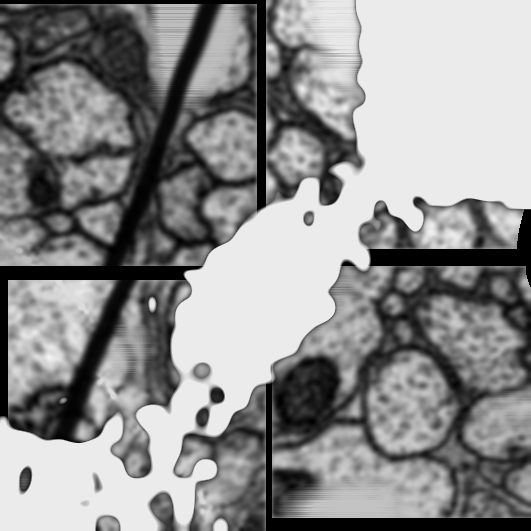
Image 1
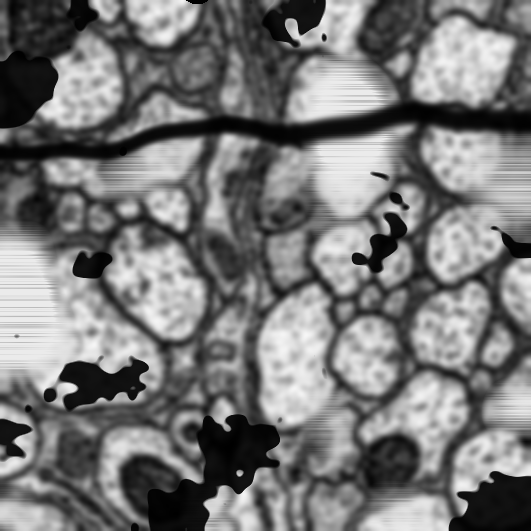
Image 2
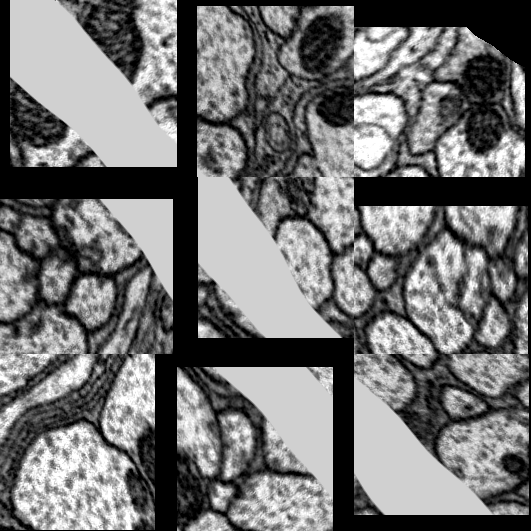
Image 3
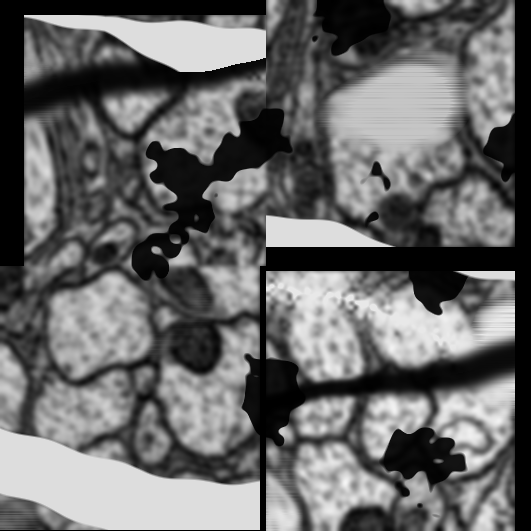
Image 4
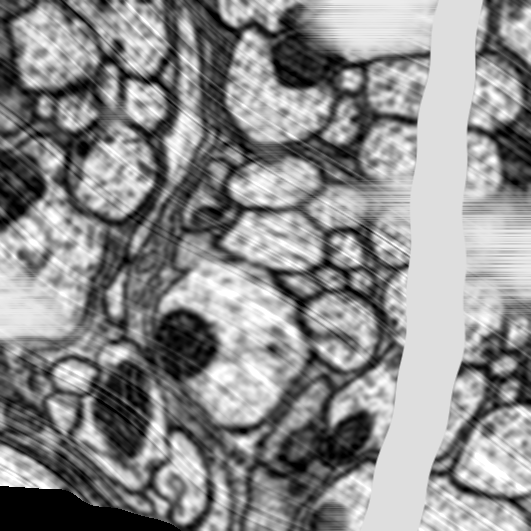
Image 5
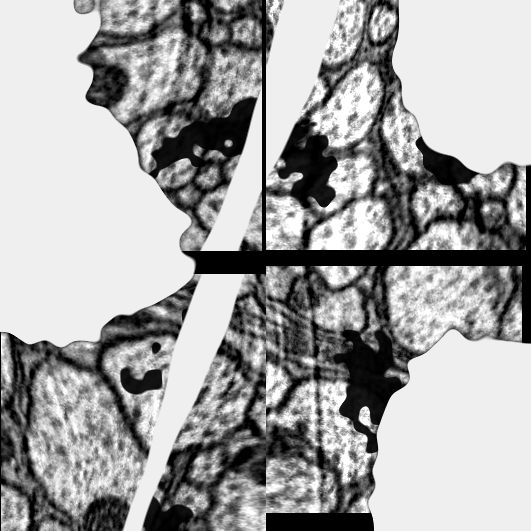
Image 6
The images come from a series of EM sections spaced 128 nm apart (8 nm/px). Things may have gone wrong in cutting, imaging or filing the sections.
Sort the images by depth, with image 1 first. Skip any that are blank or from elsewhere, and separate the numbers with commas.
1, 6, 2, 4, 3, 5

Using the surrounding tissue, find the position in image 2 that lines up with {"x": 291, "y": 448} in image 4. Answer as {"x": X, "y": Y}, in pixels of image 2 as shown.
{"x": 470, "y": 399}

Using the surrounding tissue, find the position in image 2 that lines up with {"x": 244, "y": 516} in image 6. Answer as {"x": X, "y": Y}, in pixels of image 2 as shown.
{"x": 74, "y": 176}

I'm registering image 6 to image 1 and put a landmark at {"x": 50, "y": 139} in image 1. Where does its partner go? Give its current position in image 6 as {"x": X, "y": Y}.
{"x": 326, "y": 439}

